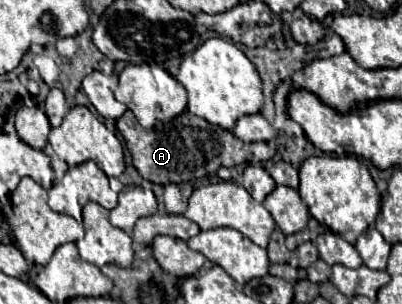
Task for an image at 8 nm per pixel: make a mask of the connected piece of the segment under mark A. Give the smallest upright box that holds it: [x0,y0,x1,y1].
[116,111,273,185]

